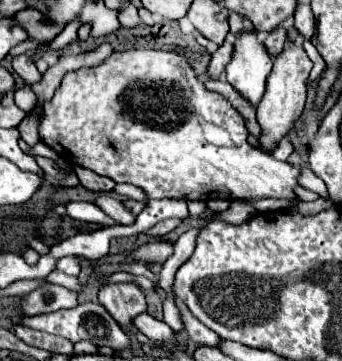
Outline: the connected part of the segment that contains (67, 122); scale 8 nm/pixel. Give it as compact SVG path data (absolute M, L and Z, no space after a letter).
M122 51L122 53L112 53L106 63L102 63L100 67L92 67L92 69L82 69L82 71L72 71L66 73L62 79L60 89L54 93L54 97L50 101L44 103L44 117L40 121L40 137L46 145L50 145L62 159L86 167L98 175L110 177L116 183L130 183L136 185L140 189L146 191L148 199L162 199L162 197L170 197L170 199L200 199L200 201L210 201L210 199L226 199L226 201L236 201L236 199L250 199L250 201L258 201L258 199L296 199L294 189L298 187L298 177L300 177L300 169L290 165L288 161L278 161L272 155L252 147L248 143L248 131L244 127L244 119L242 115L218 93L208 91L202 81L198 79L198 75L190 69L190 65L186 63L184 55L176 55L176 53L168 53L168 51Z

